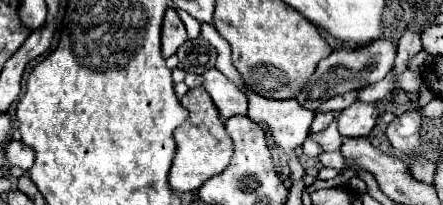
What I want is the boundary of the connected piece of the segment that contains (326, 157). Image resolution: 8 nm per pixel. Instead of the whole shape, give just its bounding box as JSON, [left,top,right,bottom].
[318,150,344,170]

